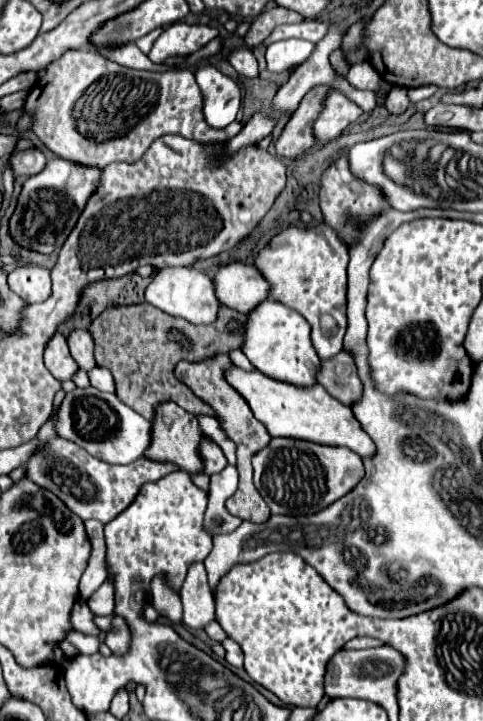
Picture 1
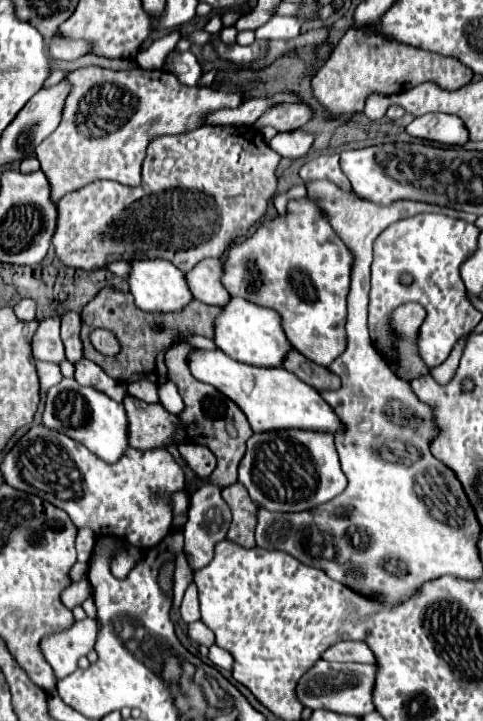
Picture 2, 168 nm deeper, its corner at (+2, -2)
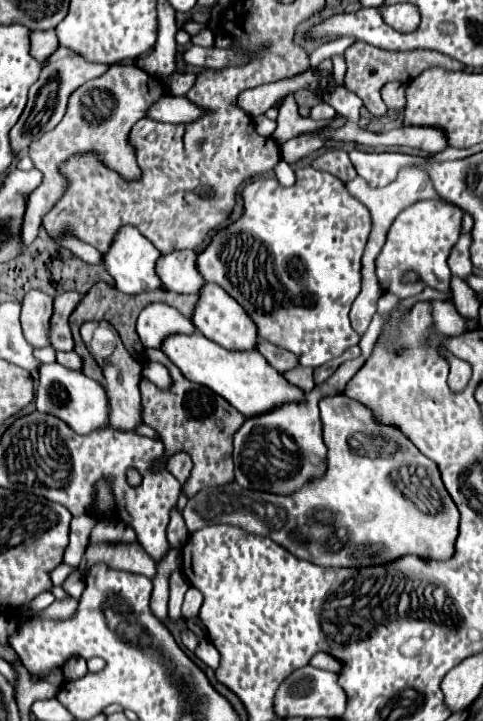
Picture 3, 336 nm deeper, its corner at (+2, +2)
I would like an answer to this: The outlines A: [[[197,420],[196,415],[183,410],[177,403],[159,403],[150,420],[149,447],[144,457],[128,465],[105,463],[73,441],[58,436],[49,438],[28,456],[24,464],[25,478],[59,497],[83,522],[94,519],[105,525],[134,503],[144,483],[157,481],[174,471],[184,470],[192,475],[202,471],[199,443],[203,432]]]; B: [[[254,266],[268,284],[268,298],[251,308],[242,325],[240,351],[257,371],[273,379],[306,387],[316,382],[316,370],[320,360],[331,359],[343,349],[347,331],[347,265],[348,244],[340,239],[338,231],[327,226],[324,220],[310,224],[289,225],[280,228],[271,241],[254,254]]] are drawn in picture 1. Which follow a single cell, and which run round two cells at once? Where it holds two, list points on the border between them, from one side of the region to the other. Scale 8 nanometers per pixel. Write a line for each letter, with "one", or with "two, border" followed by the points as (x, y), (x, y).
A: two, border (144, 456), (153, 460), (174, 462), (180, 469)
B: two, border (268, 298), (286, 304), (303, 317), (309, 325), (311, 346), (320, 359)

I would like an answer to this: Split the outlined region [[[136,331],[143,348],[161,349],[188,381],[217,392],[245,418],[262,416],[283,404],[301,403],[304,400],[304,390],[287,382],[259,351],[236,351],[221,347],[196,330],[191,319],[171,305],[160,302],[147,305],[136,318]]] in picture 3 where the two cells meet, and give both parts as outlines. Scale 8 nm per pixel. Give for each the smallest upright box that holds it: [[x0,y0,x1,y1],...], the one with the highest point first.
[[136,303,195,350],[158,330,304,418]]

